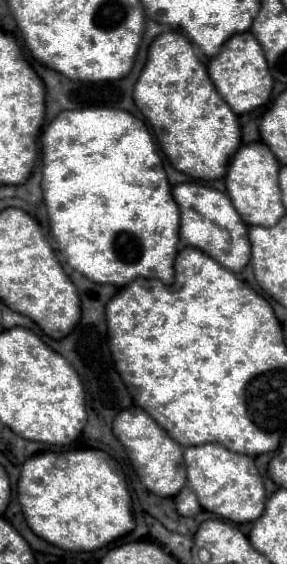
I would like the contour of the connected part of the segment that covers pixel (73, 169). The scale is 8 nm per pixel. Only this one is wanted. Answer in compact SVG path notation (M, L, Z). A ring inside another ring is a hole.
M92 106L80 108L80 110L64 110L56 120L50 122L50 126L42 132L42 162L44 162L44 170L42 170L42 190L44 190L44 202L46 202L46 210L48 210L48 220L50 220L50 234L54 238L54 242L58 244L58 252L62 256L62 260L72 266L76 272L84 274L88 280L96 282L96 284L113 284L114 286L125 286L132 282L134 278L142 276L142 278L158 278L162 280L166 286L172 284L174 280L174 258L178 254L178 230L180 230L180 210L178 204L172 200L172 192L170 192L170 184L162 166L162 158L160 152L156 148L156 142L148 130L148 126L132 116L126 110L118 110L108 106Z

